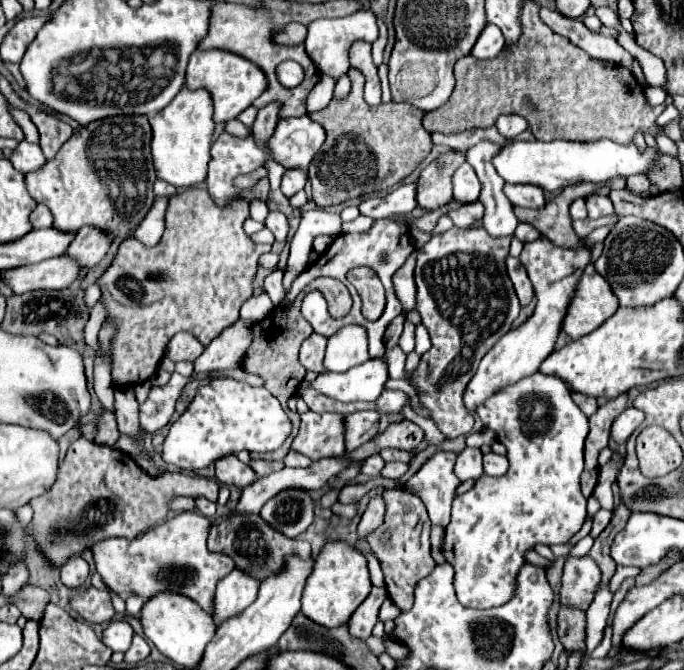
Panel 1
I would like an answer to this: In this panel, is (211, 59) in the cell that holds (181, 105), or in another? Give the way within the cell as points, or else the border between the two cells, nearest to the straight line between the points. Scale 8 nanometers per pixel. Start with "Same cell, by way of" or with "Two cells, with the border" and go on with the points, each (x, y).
Two cells, with the border (184, 87), (190, 89), (191, 91), (206, 89), (210, 93), (213, 102), (213, 121), (215, 122), (215, 124)

